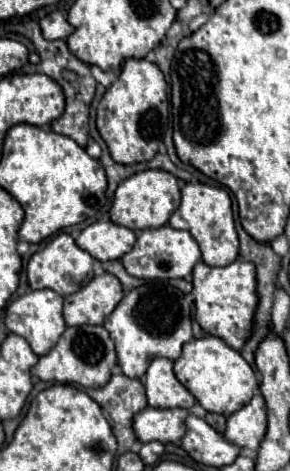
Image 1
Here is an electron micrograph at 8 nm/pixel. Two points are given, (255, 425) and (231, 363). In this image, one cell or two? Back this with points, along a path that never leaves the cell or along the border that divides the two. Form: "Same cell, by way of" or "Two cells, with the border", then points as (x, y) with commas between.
Two cells, with the border (226, 418), (238, 411), (238, 409), (242, 409), (244, 405), (247, 405), (255, 395), (255, 392), (258, 391)

